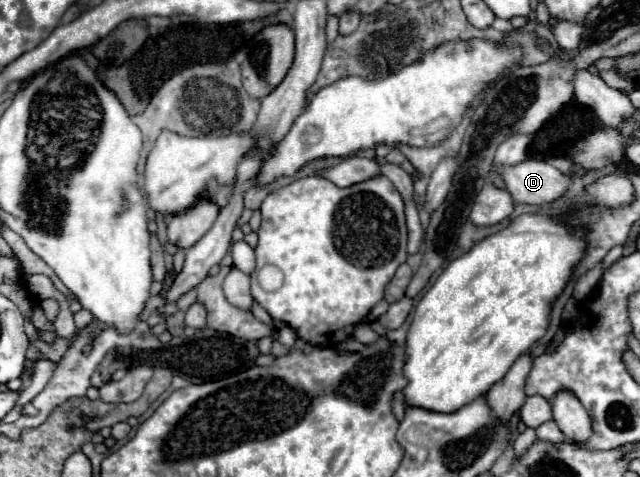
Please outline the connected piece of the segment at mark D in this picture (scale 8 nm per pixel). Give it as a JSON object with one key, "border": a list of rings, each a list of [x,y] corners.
{"border":[[[522,161],[516,167],[504,167],[500,171],[500,177],[504,179],[510,195],[514,197],[514,201],[518,203],[528,203],[528,205],[548,205],[554,203],[556,199],[560,199],[562,195],[566,195],[572,179],[564,173],[560,173],[556,167],[544,163],[544,161]]]}

